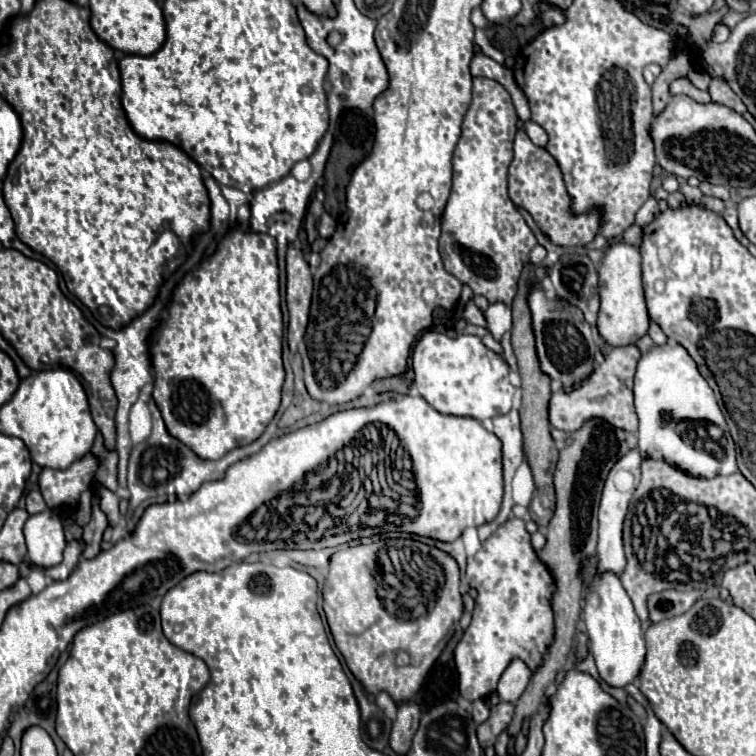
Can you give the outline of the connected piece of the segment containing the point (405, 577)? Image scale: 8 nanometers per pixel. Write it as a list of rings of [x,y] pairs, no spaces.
[[[385,539],[343,549],[331,557],[331,571],[323,589],[323,609],[337,649],[367,693],[379,695],[385,691],[397,705],[412,700],[435,668],[437,657],[463,615],[459,583],[459,567],[453,563],[453,557],[413,539]]]

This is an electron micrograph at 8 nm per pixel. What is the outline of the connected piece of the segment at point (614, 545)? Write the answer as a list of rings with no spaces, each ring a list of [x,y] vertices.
[[[631,449],[627,455],[623,455],[613,469],[609,471],[609,477],[605,481],[603,497],[601,497],[601,507],[599,507],[599,543],[597,543],[597,575],[601,573],[615,573],[617,577],[623,575],[625,571],[625,551],[623,551],[623,539],[621,539],[621,527],[623,519],[629,507],[629,501],[633,497],[633,491],[637,489],[639,477],[641,477],[641,455],[637,449]]]

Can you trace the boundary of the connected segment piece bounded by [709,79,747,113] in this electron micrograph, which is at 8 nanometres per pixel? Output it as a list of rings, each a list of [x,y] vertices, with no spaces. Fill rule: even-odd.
[[[713,79],[713,81],[711,81],[711,85],[709,85],[709,95],[711,95],[711,99],[713,99],[715,103],[725,105],[725,107],[731,107],[731,109],[737,111],[737,113],[745,113],[745,111],[747,111],[745,103],[743,103],[743,101],[731,91],[731,87],[729,87],[725,81],[721,81],[721,79]]]

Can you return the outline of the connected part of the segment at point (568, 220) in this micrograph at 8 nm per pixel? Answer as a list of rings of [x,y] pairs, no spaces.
[[[517,131],[515,135],[515,155],[509,165],[509,197],[517,207],[525,207],[537,221],[541,231],[547,233],[559,247],[587,245],[599,233],[597,211],[579,217],[569,215],[569,195],[565,191],[561,169],[543,147],[537,147],[529,141],[525,131]]]

